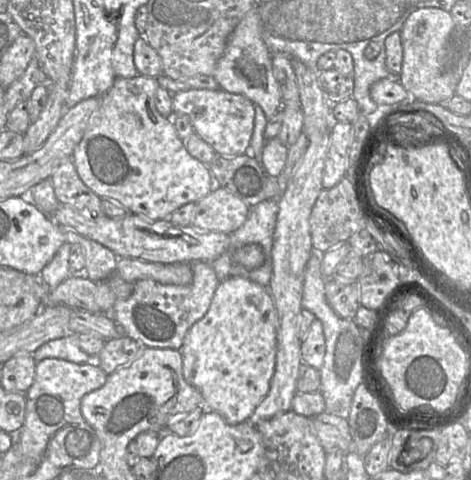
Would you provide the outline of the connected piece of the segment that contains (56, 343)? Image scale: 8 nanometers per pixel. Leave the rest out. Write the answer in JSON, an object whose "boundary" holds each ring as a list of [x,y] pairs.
{"boundary":[[[77,335],[51,340],[40,346],[32,356],[37,362],[46,358],[58,358],[76,364],[99,365],[98,357],[91,357],[80,348]]]}

